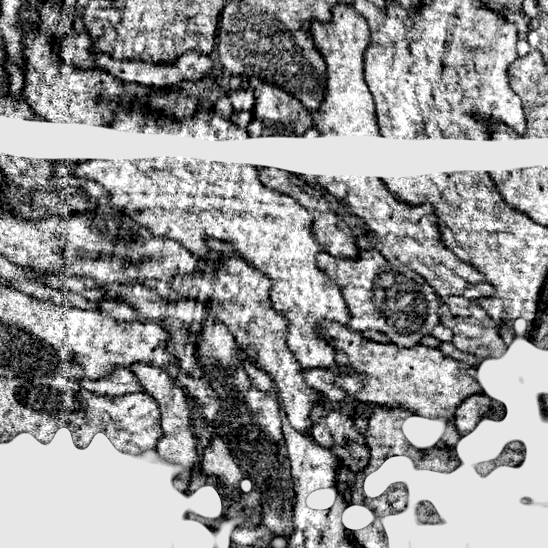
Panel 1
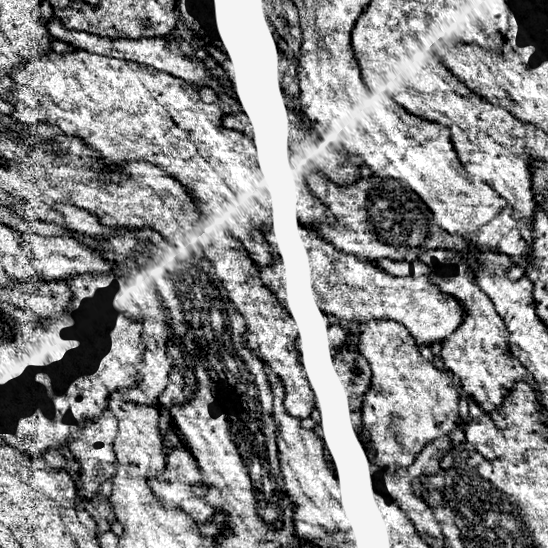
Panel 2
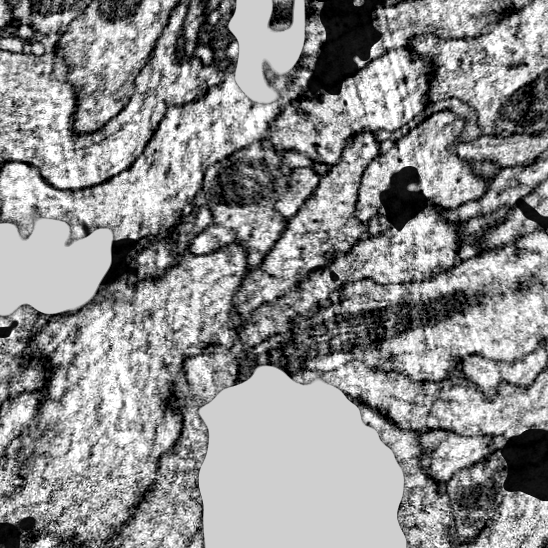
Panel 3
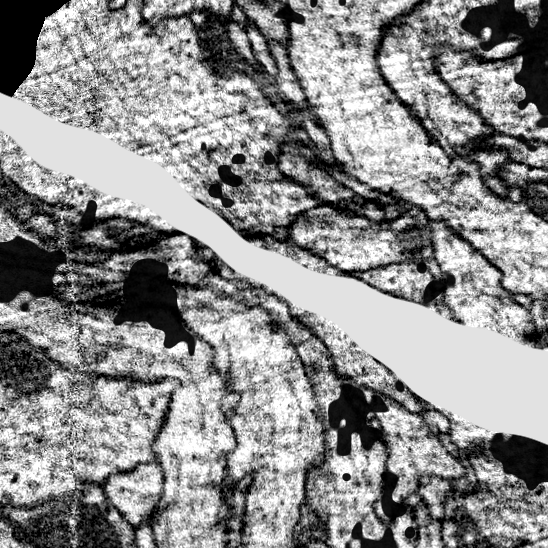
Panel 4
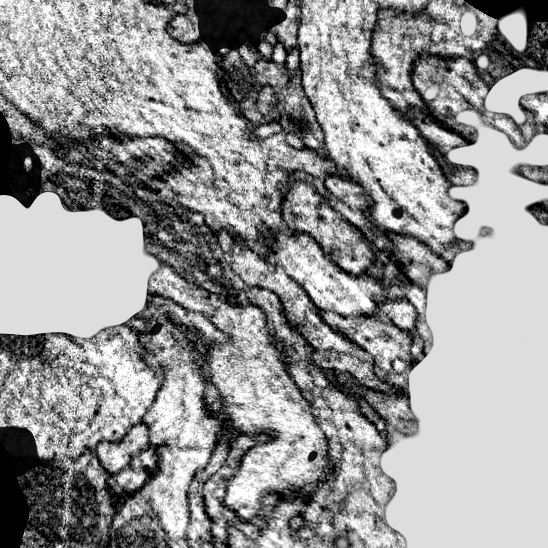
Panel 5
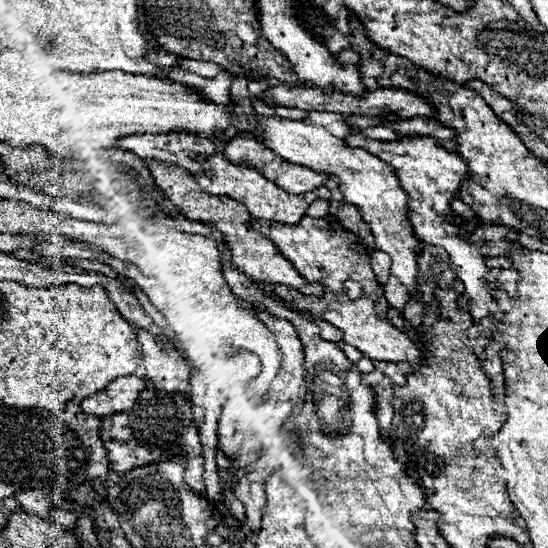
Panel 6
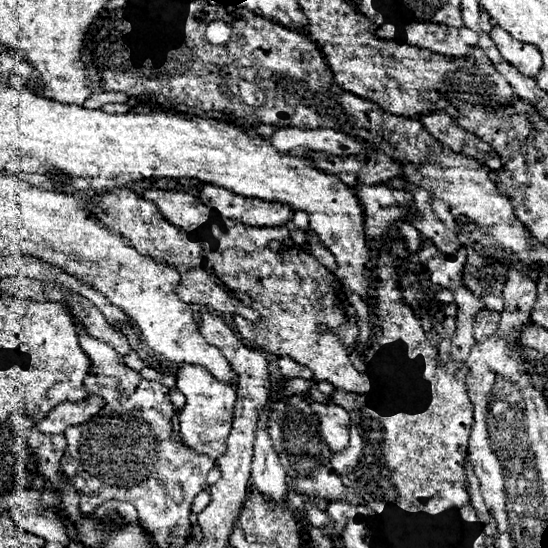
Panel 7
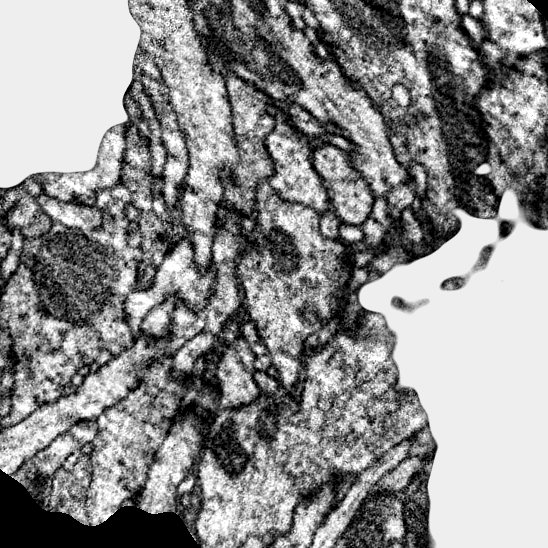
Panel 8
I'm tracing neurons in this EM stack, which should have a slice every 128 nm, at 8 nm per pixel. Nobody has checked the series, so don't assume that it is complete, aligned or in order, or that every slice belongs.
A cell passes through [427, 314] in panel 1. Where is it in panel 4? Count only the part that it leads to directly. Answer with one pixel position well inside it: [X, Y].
[355, 244]

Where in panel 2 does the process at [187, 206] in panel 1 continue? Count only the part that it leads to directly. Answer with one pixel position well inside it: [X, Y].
[128, 111]

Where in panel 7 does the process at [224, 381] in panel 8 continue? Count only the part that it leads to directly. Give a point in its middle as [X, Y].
[334, 420]

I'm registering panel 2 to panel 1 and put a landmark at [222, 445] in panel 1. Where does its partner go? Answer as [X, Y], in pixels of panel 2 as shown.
[194, 371]

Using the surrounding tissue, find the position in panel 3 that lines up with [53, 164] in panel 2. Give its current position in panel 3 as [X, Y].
[178, 457]

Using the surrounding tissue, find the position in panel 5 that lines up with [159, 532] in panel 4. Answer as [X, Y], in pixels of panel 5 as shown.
[133, 498]

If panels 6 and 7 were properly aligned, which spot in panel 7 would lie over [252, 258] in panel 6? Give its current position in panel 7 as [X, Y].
[222, 295]

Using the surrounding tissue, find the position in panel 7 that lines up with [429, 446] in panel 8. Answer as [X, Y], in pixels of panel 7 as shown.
[492, 322]

